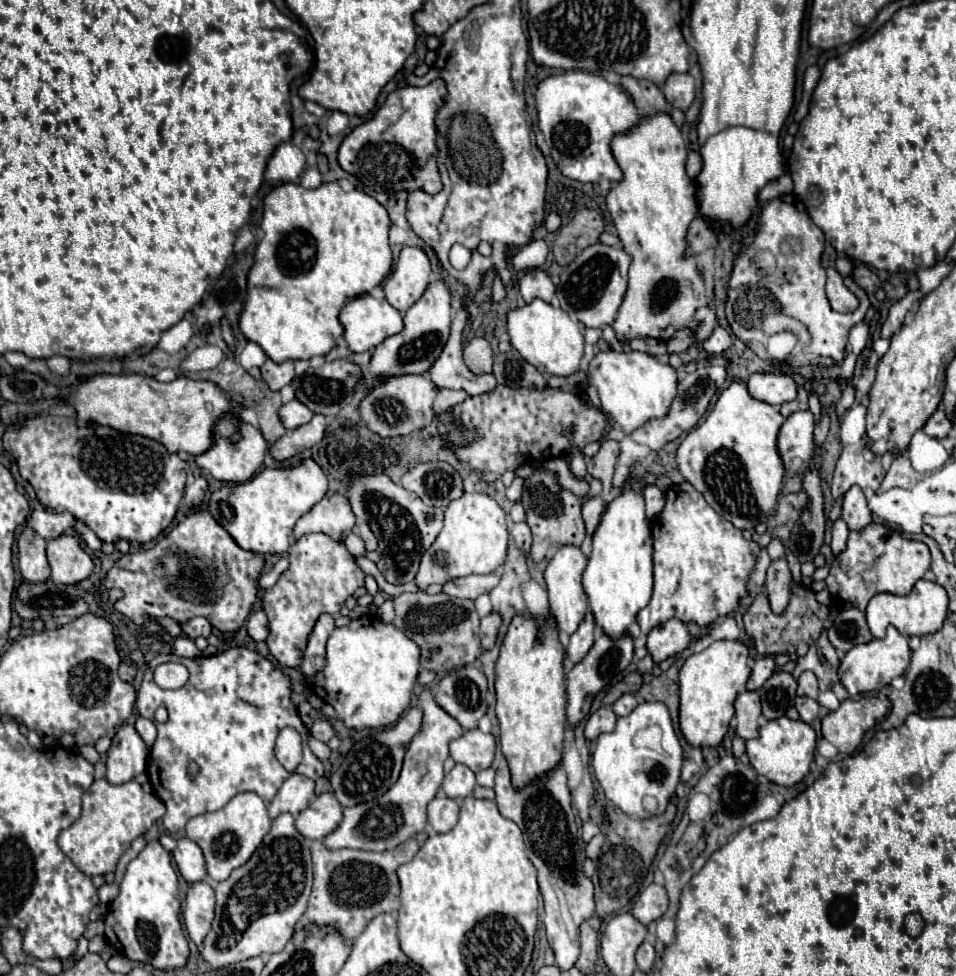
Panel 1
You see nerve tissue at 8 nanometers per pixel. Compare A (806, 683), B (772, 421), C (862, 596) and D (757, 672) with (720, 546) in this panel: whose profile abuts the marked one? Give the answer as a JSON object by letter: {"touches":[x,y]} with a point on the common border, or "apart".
{"A":"apart","B":{"touches":[712,507]},"C":"apart","D":"apart"}

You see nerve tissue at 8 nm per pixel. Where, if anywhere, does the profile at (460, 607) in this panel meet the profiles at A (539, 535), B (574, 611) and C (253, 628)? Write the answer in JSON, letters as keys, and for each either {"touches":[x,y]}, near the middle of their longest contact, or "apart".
{"A":"apart","B":"apart","C":"apart"}

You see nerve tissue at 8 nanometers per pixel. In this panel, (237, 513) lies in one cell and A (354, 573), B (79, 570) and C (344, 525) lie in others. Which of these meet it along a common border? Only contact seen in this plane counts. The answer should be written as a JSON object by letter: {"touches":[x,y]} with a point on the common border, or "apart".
{"A":{"touches":[289,546]},"B":"apart","C":{"touches":[304,514]}}

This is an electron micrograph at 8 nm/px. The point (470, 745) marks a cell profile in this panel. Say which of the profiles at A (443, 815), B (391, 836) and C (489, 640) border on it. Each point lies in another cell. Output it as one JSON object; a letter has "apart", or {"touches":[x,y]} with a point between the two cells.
{"A":"apart","B":{"touches":[451,741]},"C":"apart"}

